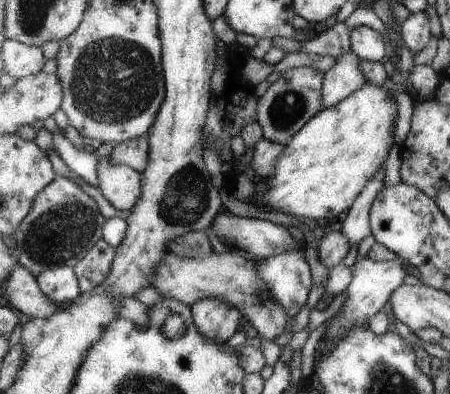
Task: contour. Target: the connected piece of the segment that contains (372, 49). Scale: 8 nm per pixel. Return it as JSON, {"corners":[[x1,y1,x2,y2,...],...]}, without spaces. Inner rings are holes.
{"corners":[[357,25,350,30,349,49,356,57,368,61,383,61,385,45,382,36,368,26]]}

